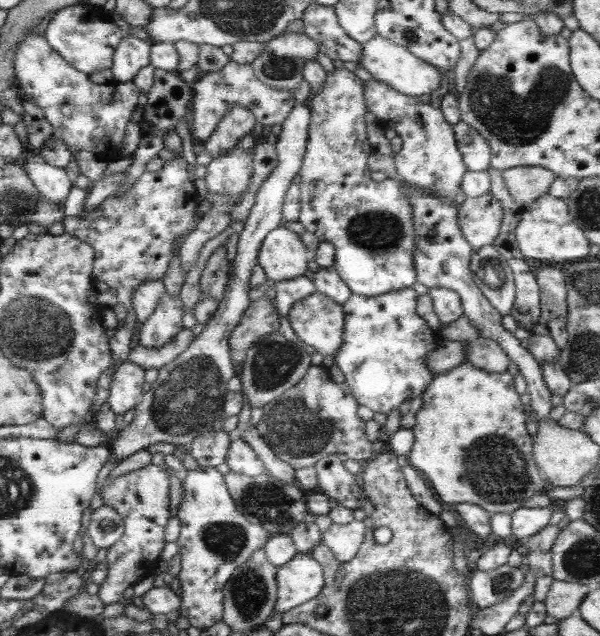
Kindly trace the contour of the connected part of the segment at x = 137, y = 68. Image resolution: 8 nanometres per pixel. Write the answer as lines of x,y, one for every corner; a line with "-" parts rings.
127,35
116,53
115,65
112,69
115,74
114,82
135,81
139,72
152,64
153,47
151,42

